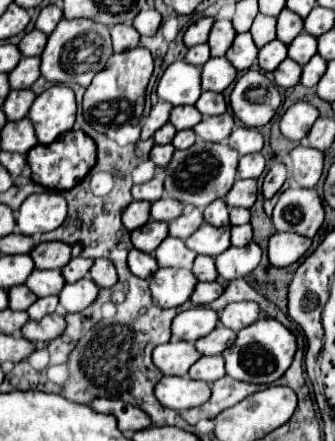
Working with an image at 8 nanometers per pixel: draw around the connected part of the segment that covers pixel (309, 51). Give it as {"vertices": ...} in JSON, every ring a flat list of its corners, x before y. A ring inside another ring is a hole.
{"vertices":[[306,32,298,34,294,42,288,46,288,58,298,62,300,66,304,66,314,54,316,54,316,38]]}

